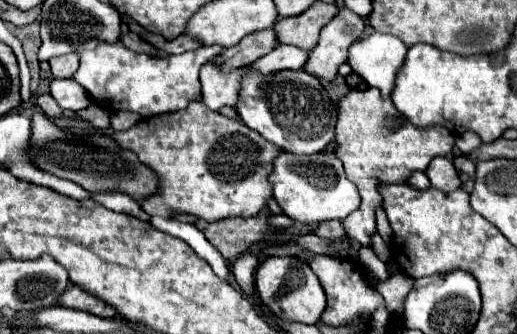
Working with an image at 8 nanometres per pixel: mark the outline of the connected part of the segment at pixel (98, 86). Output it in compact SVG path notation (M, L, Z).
M120 41L110 45L110 43L100 43L96 49L92 51L82 51L80 53L80 69L74 75L74 81L80 83L90 97L106 109L106 105L112 111L134 111L142 117L152 117L152 115L160 115L160 113L174 113L174 111L182 111L190 101L194 101L196 97L200 97L200 67L206 61L212 60L216 55L219 55L222 48L219 45L208 47L200 47L196 51L186 51L180 57L182 59L174 59L170 57L150 57L144 53L134 53L128 51Z

